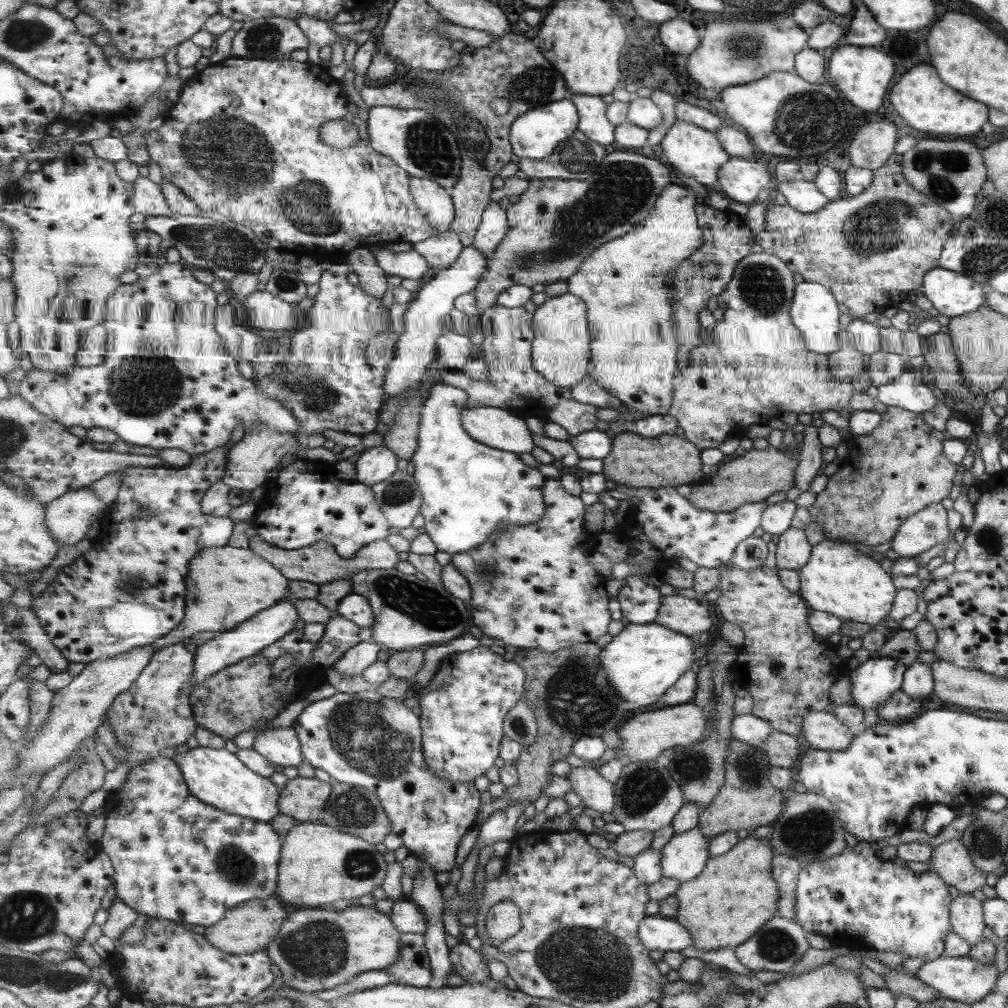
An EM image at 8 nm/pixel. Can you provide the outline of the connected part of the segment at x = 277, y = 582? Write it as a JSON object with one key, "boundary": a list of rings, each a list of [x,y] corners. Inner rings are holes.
{"boundary":[[[233,546],[205,548],[199,552],[190,562],[186,581],[186,618],[169,635],[162,636],[152,644],[157,651],[181,640],[186,642],[189,636],[199,632],[220,634],[238,627],[261,610],[281,602],[290,592],[290,580],[281,569],[275,568],[274,564],[257,556],[254,551]]]}

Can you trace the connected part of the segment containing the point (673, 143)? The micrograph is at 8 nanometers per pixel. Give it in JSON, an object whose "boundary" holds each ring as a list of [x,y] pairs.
{"boundary":[[[676,120],[668,129],[660,147],[663,152],[663,160],[672,168],[679,170],[687,178],[693,178],[709,188],[710,191],[722,194],[718,174],[722,166],[729,162],[732,156],[723,148],[716,132],[709,132],[686,120]]]}

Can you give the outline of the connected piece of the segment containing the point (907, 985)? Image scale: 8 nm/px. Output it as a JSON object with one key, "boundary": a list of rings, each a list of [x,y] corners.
{"boundary":[[[887,971],[883,976],[884,985],[888,992],[895,996],[902,994],[903,996],[910,996],[917,1003],[927,1003],[942,996],[930,985],[925,984],[916,976],[909,976],[909,974],[898,973],[897,971]]]}

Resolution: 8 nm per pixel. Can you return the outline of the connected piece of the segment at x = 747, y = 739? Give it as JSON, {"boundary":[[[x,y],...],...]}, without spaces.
{"boundary":[[[751,714],[737,715],[732,722],[732,736],[743,743],[762,749],[767,741],[767,735],[773,731],[769,723]]]}

